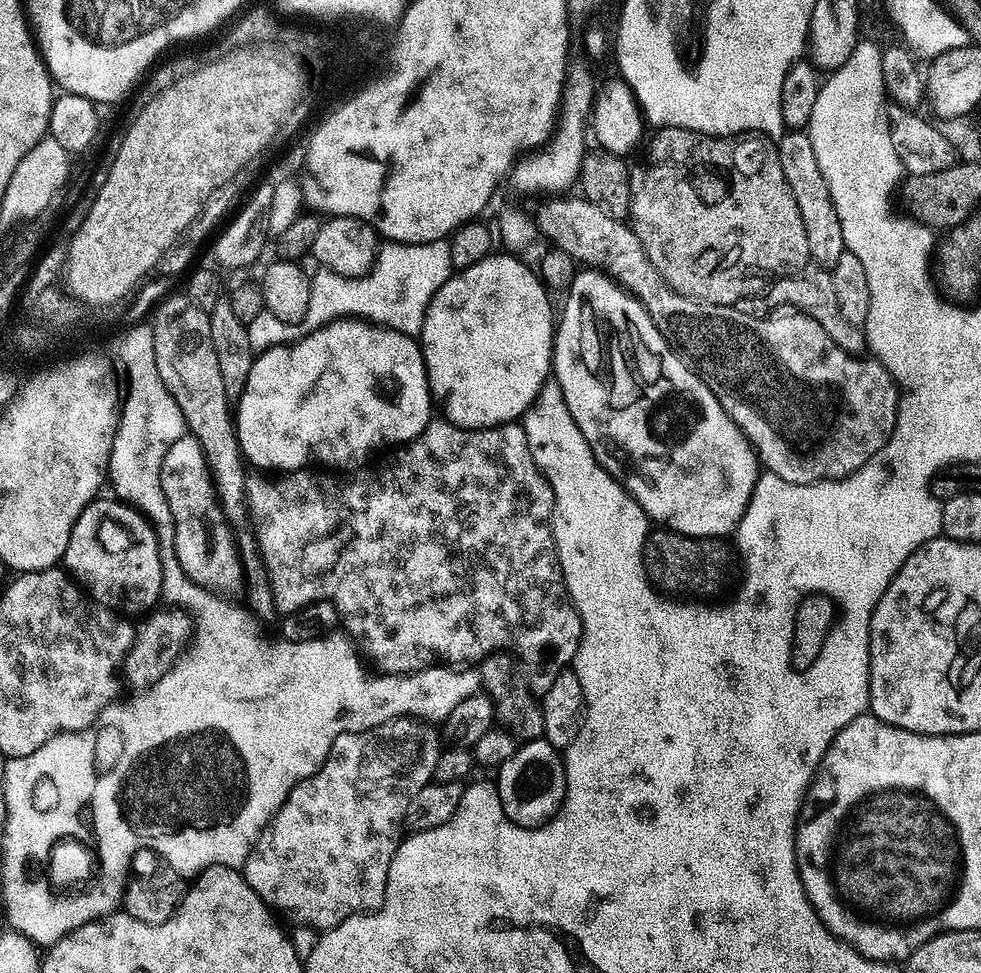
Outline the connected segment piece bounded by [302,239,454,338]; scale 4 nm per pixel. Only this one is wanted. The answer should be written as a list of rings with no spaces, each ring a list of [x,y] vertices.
[[[447,239],[429,244],[396,244],[396,260],[379,259],[367,276],[343,276],[321,267],[311,273],[310,306],[302,328],[305,333],[341,318],[363,318],[402,334],[419,337],[426,309],[434,294],[454,274]]]

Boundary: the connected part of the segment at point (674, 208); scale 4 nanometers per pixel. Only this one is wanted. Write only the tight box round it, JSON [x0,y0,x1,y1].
[628,128,810,306]

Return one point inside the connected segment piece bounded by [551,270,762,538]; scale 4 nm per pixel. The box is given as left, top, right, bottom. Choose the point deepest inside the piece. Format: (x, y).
(653, 424)

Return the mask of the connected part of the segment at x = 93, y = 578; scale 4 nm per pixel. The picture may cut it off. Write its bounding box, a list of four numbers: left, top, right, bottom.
[63,499,164,614]

